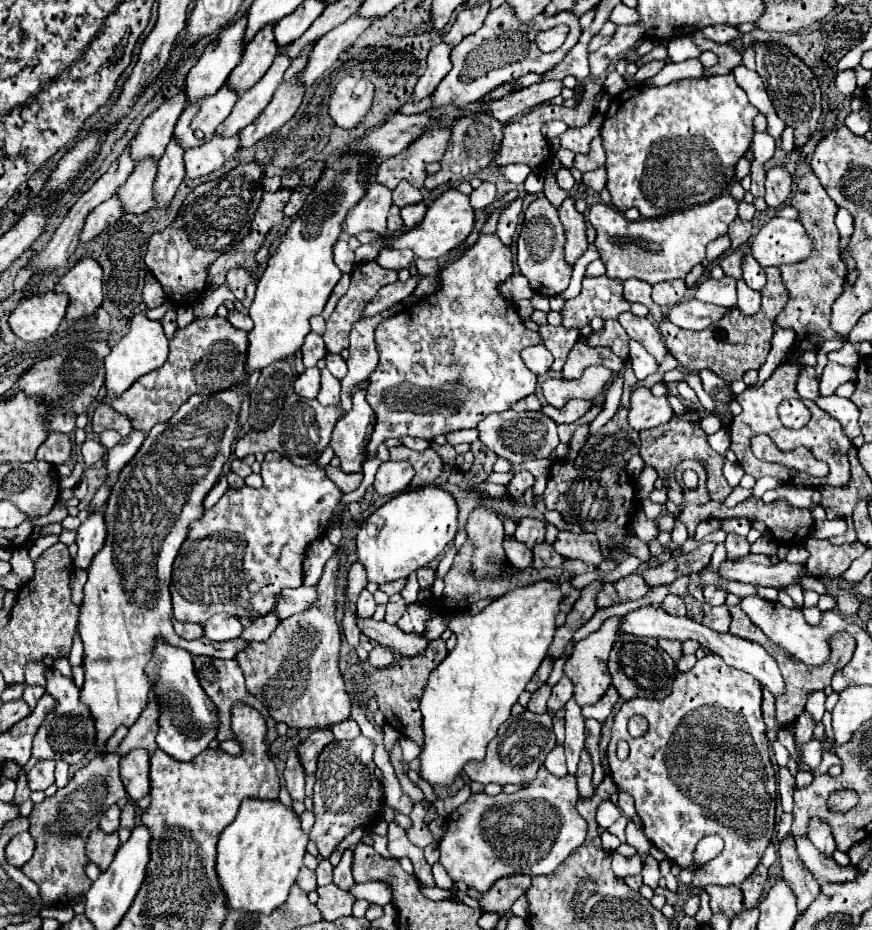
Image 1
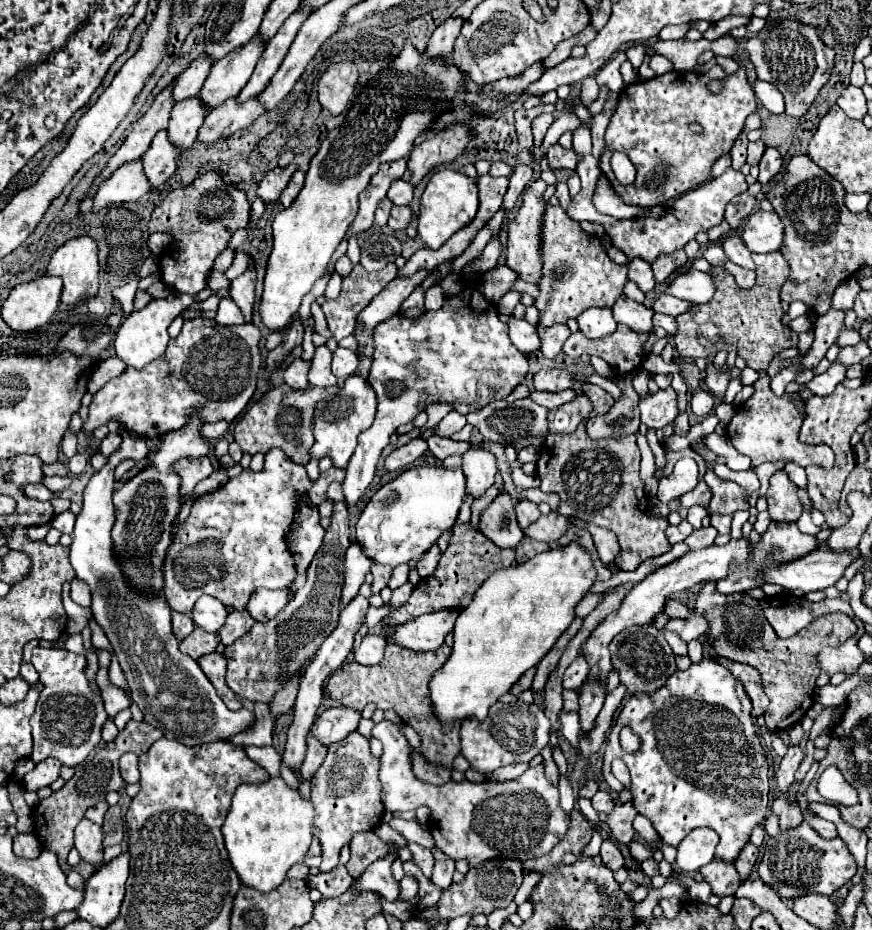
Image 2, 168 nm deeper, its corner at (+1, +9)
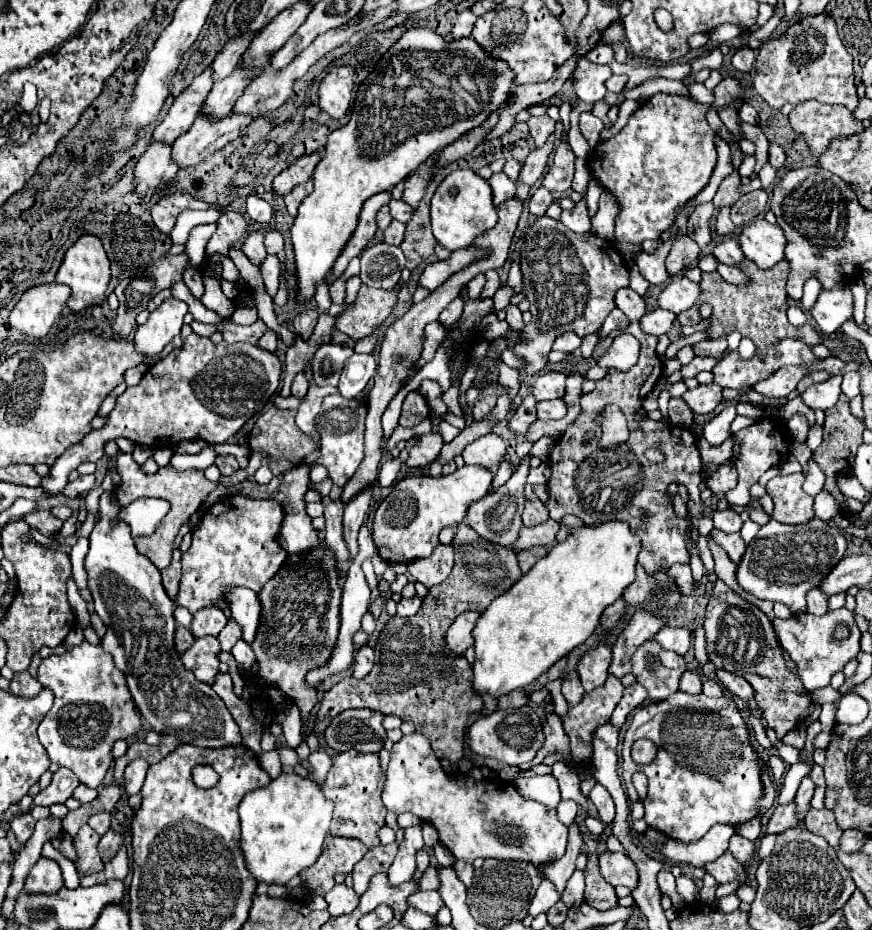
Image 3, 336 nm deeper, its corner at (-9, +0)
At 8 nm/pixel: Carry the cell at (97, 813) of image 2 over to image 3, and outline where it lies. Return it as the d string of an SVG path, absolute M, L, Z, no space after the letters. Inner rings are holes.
M100 812L100 814L94 814L90 820L88 820L90 828L96 830L100 836L106 834L110 830L110 824L112 824L112 814L106 814L106 812Z

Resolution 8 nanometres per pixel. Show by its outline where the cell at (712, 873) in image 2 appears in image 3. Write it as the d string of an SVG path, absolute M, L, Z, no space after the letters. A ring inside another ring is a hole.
M724 852L718 860L704 864L704 868L718 880L718 884L732 882L732 880L742 880L742 882L746 880L746 872L744 872L742 864L738 860L734 860L734 856L730 852Z

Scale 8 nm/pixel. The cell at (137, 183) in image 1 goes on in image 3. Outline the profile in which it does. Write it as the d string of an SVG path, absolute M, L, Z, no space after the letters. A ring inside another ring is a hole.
M228 112L228 116L220 120L212 120L206 114L200 114L192 128L176 138L172 144L174 160L178 166L194 166L202 162L208 154L224 148L228 142L236 140L240 132L252 122L250 114Z

